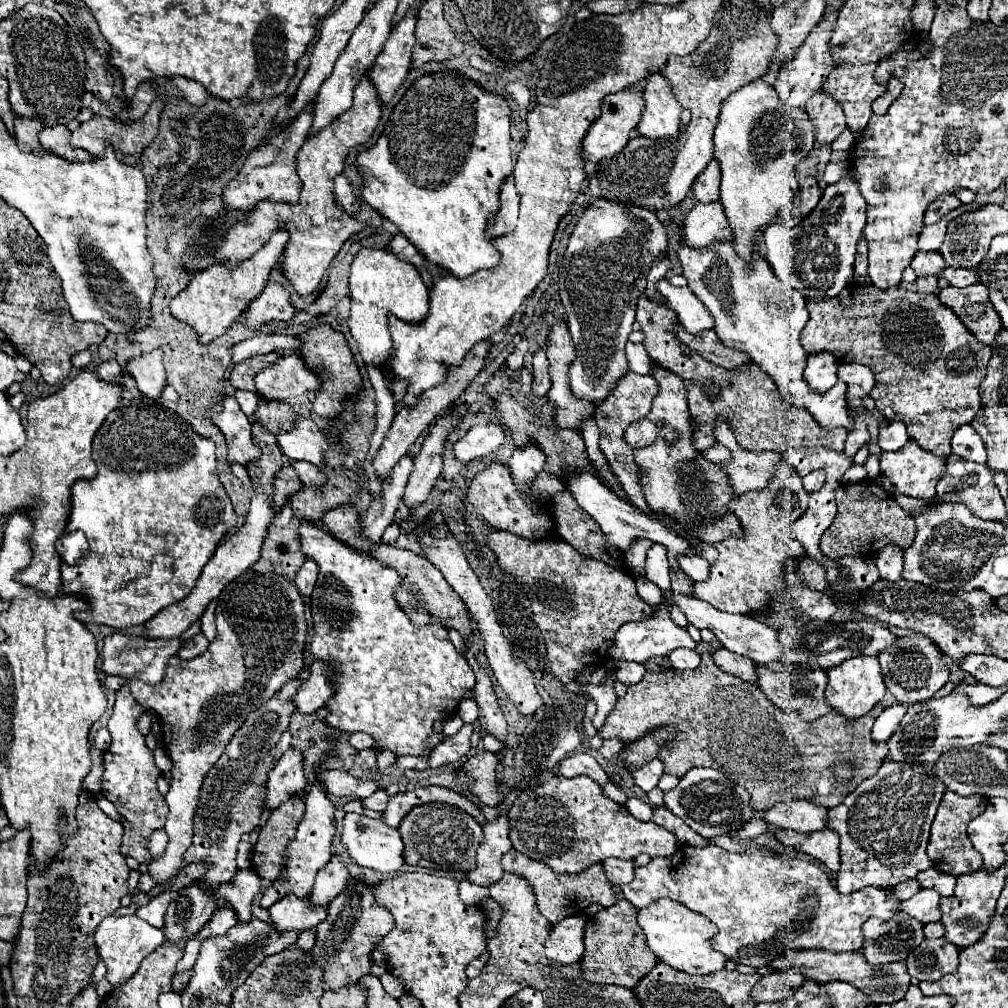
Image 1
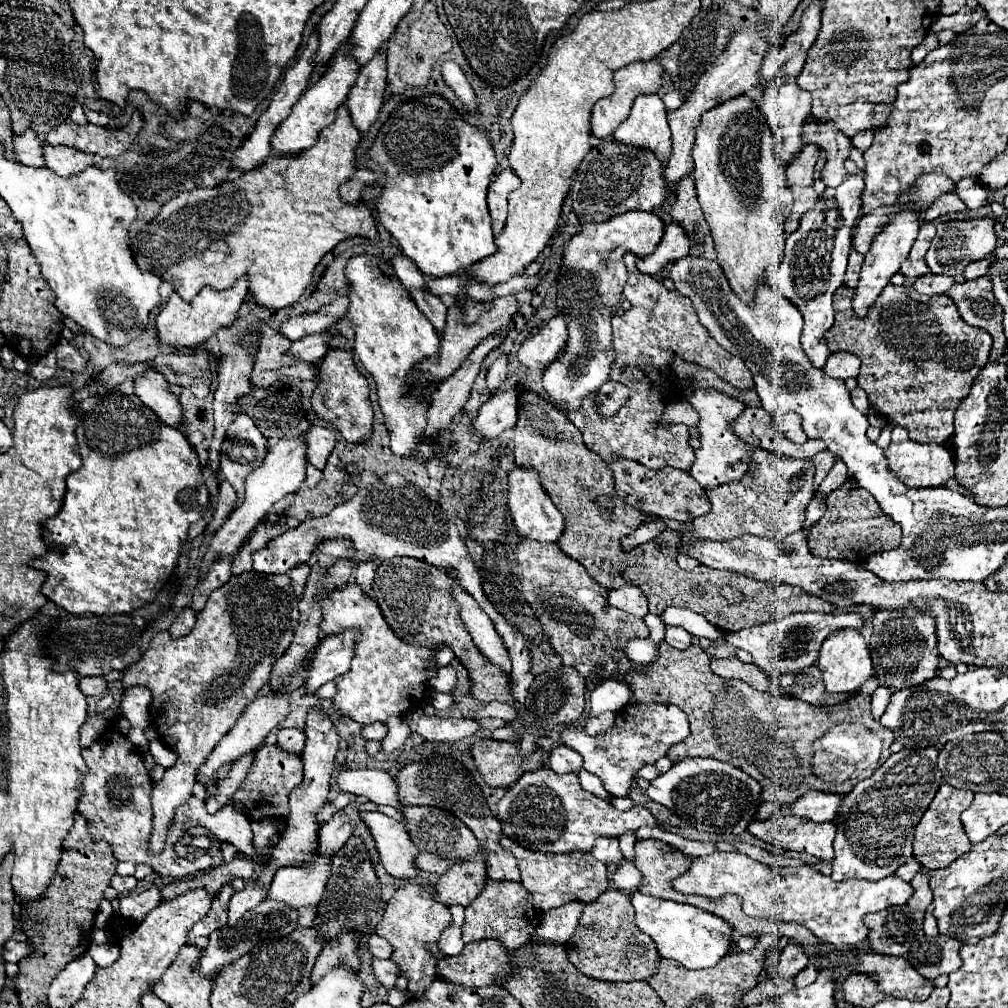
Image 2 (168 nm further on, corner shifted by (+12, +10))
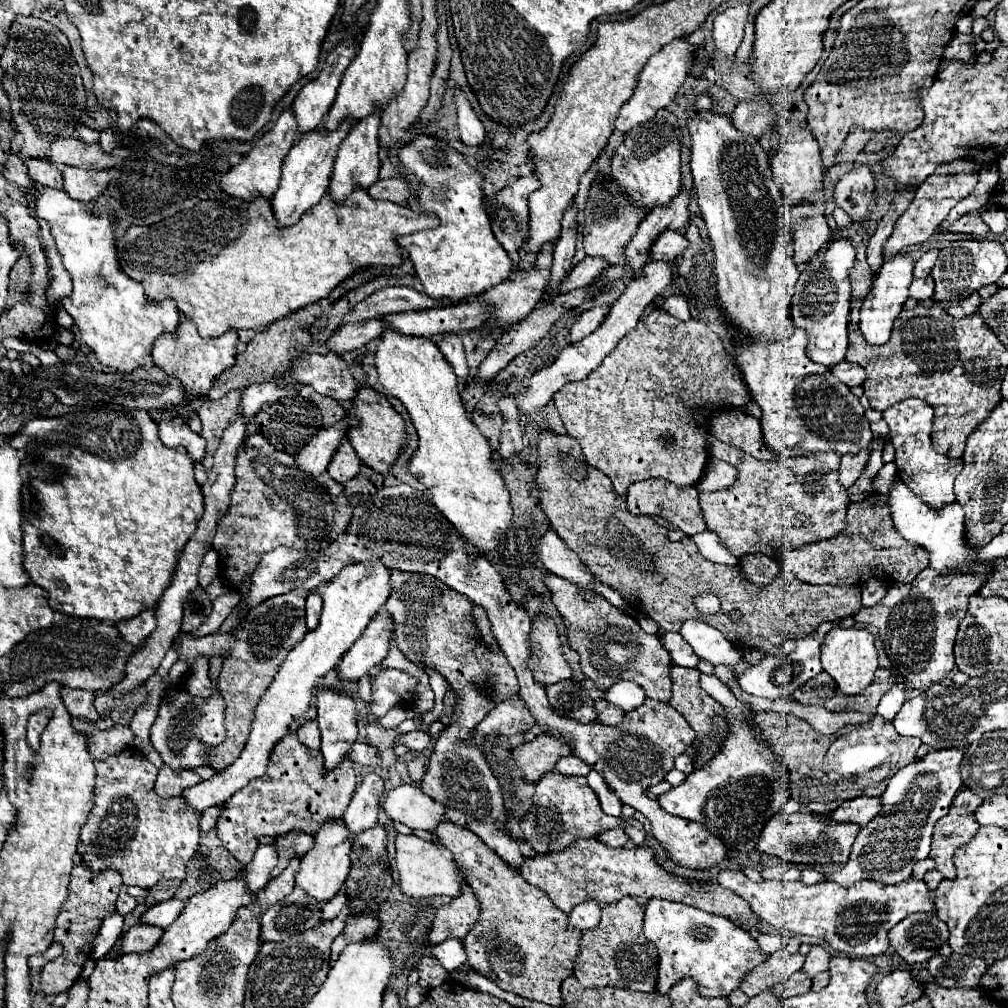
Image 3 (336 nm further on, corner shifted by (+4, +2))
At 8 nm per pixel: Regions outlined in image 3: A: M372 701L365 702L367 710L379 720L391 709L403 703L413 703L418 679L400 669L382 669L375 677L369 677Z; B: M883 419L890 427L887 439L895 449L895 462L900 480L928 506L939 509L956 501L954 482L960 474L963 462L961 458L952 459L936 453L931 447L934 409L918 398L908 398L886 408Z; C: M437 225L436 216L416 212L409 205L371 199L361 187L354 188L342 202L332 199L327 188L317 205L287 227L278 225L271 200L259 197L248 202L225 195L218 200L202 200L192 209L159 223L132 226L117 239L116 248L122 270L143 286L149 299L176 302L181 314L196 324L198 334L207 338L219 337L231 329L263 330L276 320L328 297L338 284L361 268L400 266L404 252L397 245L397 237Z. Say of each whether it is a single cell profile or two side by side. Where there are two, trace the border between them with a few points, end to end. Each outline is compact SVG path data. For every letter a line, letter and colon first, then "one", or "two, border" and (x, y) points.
A: one
B: one
C: one

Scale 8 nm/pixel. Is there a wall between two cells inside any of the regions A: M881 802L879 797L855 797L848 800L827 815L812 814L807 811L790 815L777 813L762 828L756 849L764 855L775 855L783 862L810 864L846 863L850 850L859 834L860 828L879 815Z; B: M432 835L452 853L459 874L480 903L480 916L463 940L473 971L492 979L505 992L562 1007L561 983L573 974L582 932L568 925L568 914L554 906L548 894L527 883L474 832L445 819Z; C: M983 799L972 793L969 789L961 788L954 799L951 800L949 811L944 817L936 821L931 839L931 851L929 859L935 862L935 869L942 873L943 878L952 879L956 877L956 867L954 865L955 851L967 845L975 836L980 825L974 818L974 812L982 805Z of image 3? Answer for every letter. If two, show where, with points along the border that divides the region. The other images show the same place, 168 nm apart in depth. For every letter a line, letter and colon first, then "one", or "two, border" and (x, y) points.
A: two, border (827, 815), (836, 822), (854, 822), (860, 827)
B: one
C: one

